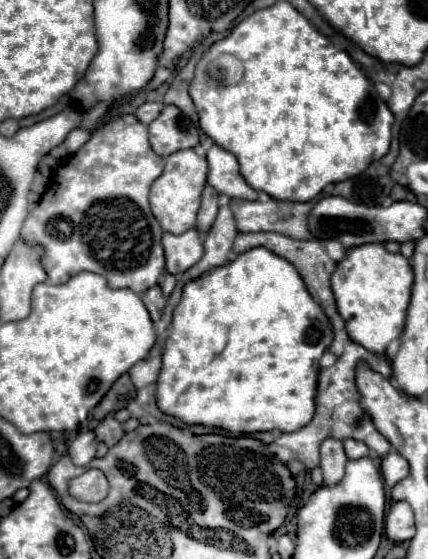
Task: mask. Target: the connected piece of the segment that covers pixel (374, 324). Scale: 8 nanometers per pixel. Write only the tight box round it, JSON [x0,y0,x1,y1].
[332,244,412,354]

